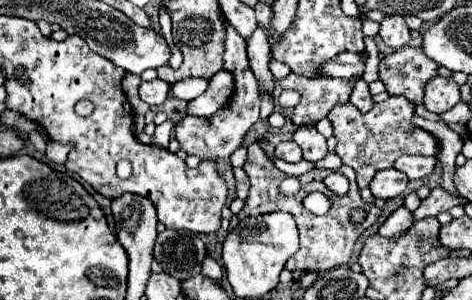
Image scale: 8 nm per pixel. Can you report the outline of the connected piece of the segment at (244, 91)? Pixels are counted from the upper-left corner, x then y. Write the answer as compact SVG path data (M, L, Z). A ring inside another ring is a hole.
M225 21L227 25L227 35L225 35L225 51L223 51L223 69L229 71L233 75L235 81L235 89L229 97L229 103L219 109L217 113L213 113L211 117L185 117L175 125L175 139L181 143L181 149L187 155L195 155L199 159L215 159L219 173L223 175L223 179L227 181L229 187L229 197L227 197L227 205L223 207L223 219L231 219L231 211L229 211L229 203L235 199L235 177L233 177L233 167L229 163L229 157L235 149L241 147L245 133L259 121L259 89L255 83L255 77L251 75L249 69L249 61L247 61L247 53L245 53L245 43L243 37L233 31L233 27Z

